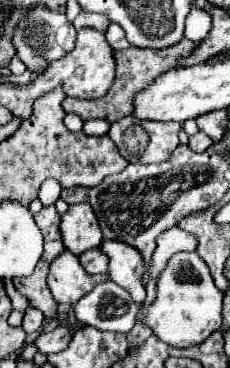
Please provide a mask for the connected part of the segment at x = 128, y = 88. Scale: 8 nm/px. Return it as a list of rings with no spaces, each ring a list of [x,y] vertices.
[[[188,38],[180,40],[180,44],[172,46],[172,48],[164,48],[164,50],[150,50],[150,48],[126,48],[124,52],[114,52],[114,60],[116,60],[116,78],[114,84],[110,86],[110,90],[96,100],[76,100],[76,98],[66,98],[62,102],[62,108],[66,112],[74,112],[78,114],[82,120],[90,120],[90,118],[106,118],[108,122],[116,122],[124,116],[128,116],[132,112],[132,98],[136,92],[140,92],[146,84],[150,84],[150,80],[162,72],[168,72],[172,68],[178,68],[178,62],[184,56],[190,56],[194,52],[196,44]]]

